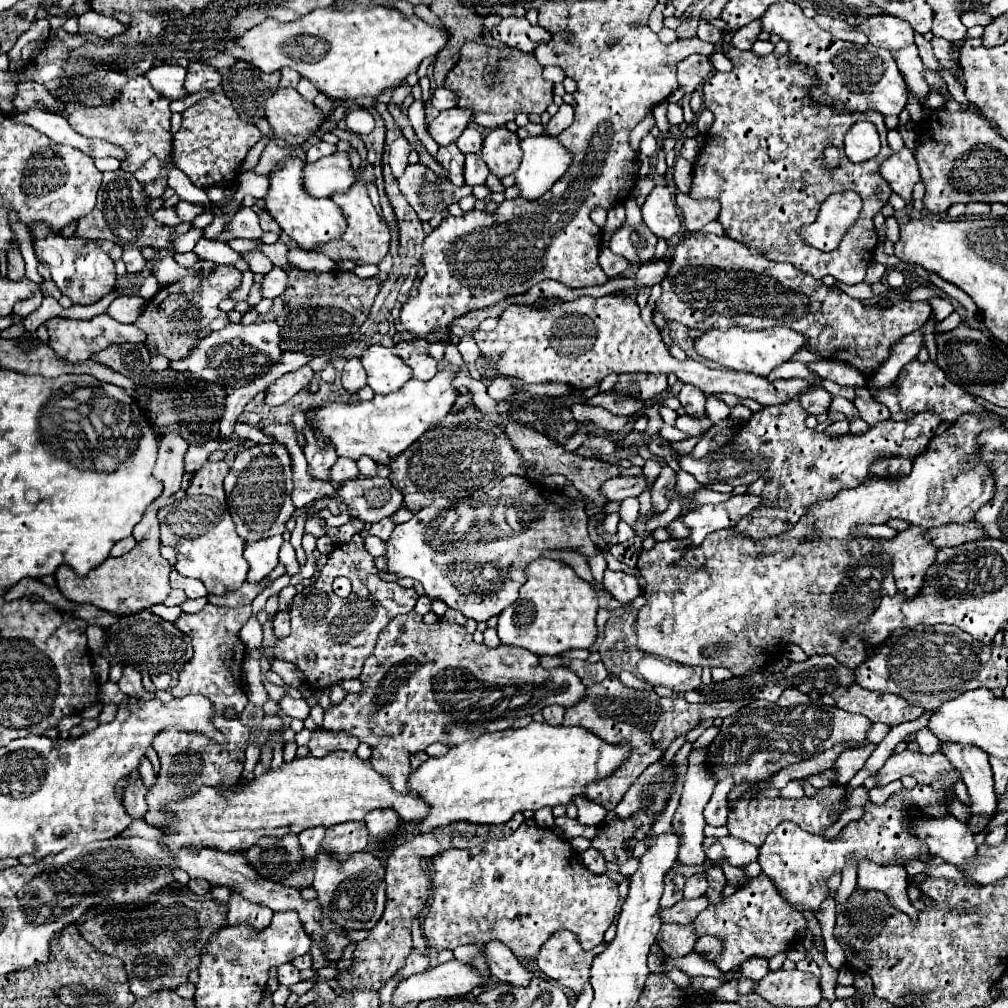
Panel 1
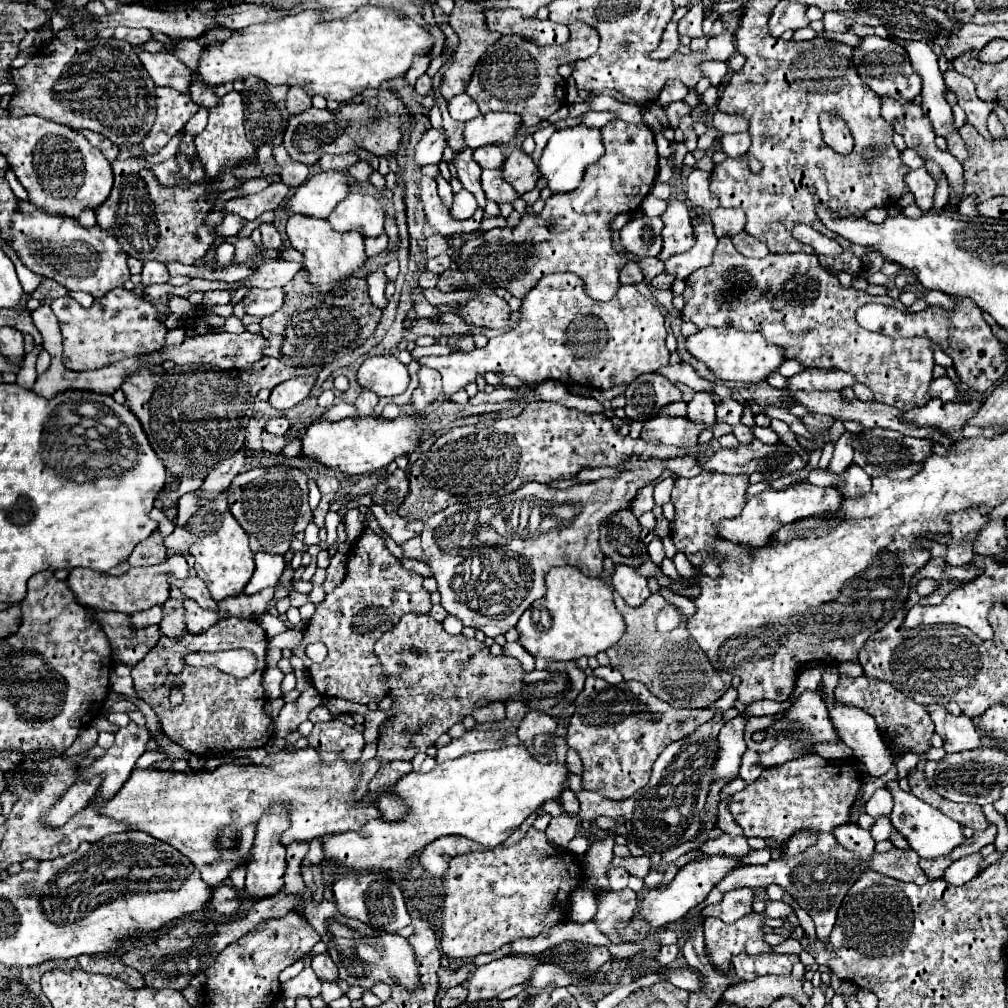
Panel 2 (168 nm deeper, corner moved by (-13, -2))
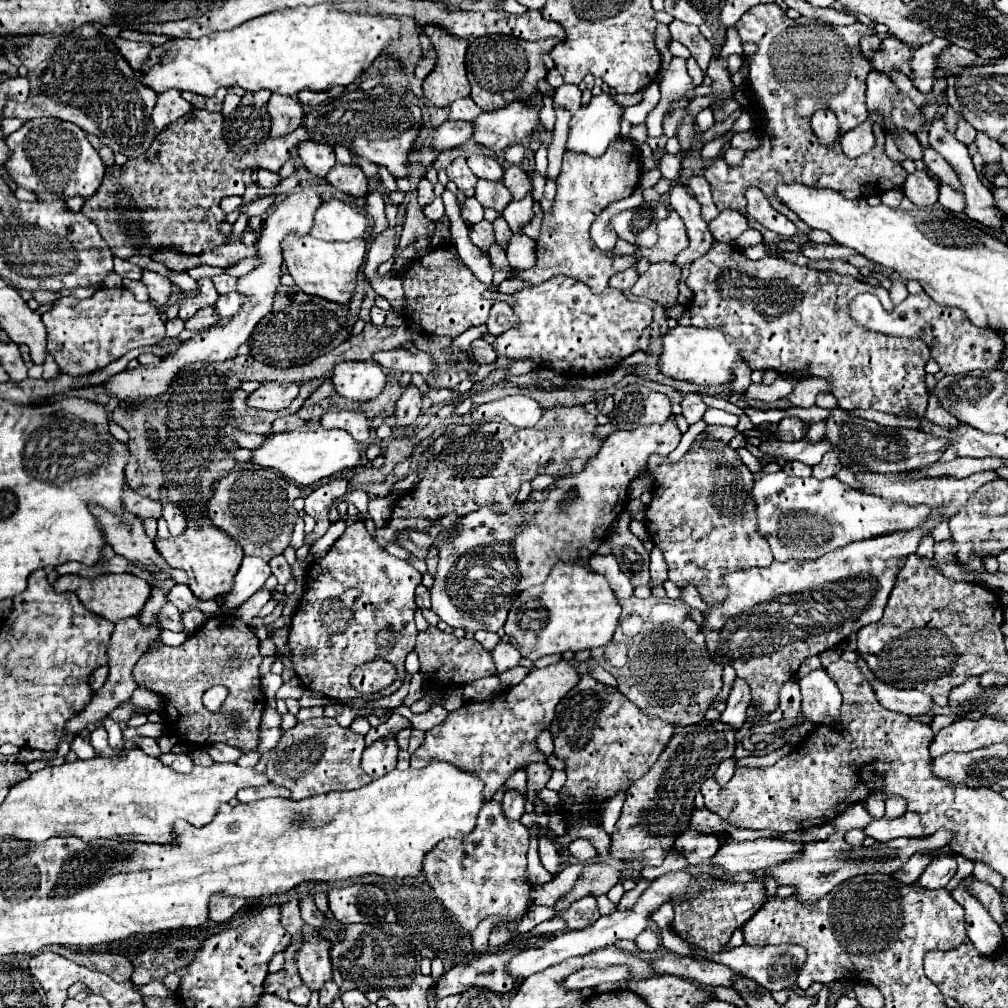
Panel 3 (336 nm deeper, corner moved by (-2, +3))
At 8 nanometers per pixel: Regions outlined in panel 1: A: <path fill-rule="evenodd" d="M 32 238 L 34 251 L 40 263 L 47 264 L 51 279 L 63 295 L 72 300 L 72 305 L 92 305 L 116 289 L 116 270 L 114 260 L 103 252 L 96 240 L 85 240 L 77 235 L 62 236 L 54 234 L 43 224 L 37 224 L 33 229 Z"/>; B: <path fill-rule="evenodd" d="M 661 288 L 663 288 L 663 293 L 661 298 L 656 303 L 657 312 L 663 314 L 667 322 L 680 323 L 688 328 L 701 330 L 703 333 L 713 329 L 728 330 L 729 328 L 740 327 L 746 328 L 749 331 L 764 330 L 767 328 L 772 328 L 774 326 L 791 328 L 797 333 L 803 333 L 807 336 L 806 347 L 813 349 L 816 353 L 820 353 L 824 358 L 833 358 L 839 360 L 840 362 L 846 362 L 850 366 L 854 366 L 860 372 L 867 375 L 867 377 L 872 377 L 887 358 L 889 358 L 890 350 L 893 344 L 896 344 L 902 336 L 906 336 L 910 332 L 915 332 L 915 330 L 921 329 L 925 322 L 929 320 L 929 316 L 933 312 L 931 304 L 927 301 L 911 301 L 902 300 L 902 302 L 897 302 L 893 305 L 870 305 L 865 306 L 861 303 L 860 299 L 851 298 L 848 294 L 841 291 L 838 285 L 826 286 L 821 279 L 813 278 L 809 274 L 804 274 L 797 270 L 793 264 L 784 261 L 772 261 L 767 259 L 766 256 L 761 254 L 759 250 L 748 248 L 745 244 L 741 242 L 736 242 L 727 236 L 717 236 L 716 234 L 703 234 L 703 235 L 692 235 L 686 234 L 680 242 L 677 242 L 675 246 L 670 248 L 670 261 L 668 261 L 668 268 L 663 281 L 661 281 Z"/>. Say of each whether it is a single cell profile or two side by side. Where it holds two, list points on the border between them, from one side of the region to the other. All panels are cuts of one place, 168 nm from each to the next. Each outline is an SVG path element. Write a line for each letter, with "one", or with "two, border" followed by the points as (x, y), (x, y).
A: one
B: one

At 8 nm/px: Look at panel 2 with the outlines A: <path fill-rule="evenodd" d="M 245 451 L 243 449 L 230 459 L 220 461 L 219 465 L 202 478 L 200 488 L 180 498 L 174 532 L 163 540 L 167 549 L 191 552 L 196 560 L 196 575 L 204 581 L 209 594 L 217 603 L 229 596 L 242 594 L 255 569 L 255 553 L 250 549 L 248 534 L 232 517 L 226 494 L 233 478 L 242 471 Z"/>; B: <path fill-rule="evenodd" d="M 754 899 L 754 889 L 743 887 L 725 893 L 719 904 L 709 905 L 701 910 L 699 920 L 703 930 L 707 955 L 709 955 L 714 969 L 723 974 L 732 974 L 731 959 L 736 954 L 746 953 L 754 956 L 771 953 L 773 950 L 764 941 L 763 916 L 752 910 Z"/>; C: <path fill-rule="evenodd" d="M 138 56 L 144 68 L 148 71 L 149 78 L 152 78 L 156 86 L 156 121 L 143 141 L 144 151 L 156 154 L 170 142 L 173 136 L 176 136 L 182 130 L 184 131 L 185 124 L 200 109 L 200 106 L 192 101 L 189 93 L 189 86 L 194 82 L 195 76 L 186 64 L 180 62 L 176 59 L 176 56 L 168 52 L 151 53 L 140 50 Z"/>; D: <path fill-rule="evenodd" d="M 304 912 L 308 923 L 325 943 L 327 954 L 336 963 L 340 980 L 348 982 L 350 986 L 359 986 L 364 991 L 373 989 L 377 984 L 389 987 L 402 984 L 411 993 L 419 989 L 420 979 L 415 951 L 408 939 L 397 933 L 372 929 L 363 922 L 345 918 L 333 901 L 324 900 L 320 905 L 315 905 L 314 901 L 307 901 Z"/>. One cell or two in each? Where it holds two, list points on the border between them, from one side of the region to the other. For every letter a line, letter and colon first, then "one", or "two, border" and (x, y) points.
A: two, border (225, 491), (212, 500), (200, 499), (195, 492)
B: two, border (752, 911), (732, 923), (725, 923), (715, 916), (708, 916), (701, 922)
C: two, border (156, 87), (168, 86), (180, 91), (188, 91)
D: one

